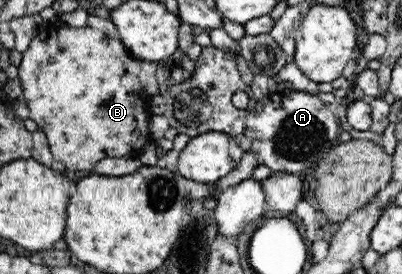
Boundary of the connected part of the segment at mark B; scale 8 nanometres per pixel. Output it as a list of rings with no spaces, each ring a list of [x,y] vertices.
[[[66,25],[62,28],[56,28],[56,30],[48,29],[48,26],[43,26],[38,34],[34,34],[34,38],[30,40],[28,48],[21,54],[22,59],[18,64],[18,80],[22,85],[22,97],[25,100],[25,104],[30,109],[29,116],[31,119],[42,129],[42,132],[46,135],[48,146],[50,147],[54,158],[61,162],[65,167],[65,172],[74,172],[75,170],[88,170],[92,171],[93,166],[104,158],[138,158],[139,154],[144,151],[146,146],[152,142],[150,129],[148,129],[148,122],[151,116],[150,113],[150,99],[151,96],[146,94],[146,90],[143,90],[142,83],[139,81],[138,72],[140,70],[140,61],[132,58],[124,48],[122,43],[114,41],[108,38],[108,36],[90,26],[86,25],[82,28],[70,27]]]

